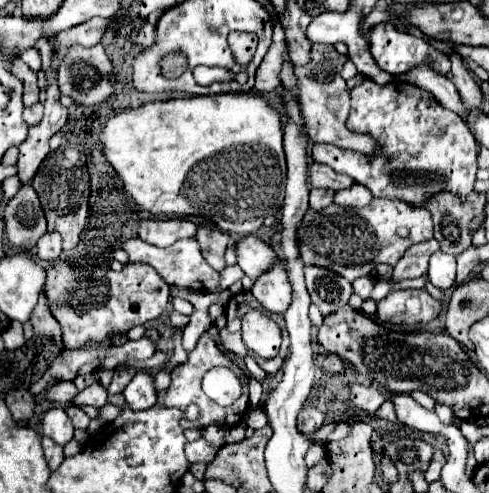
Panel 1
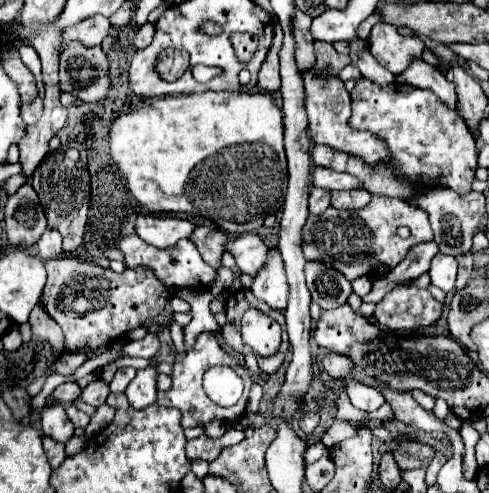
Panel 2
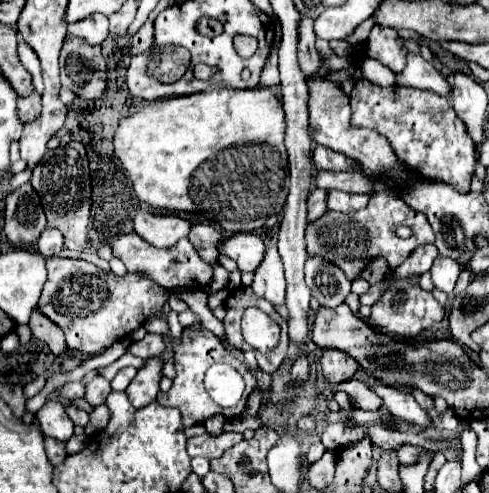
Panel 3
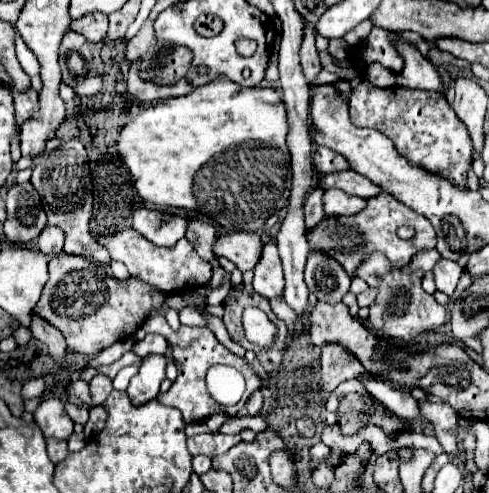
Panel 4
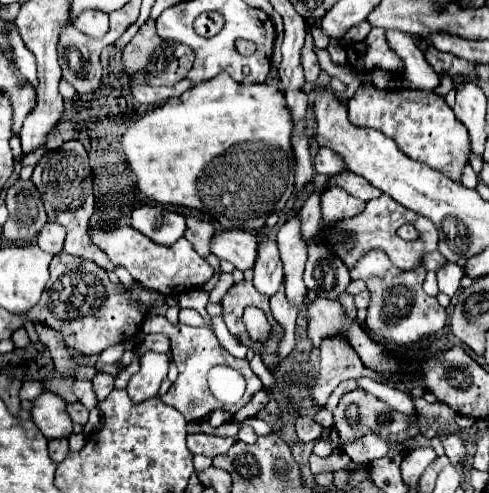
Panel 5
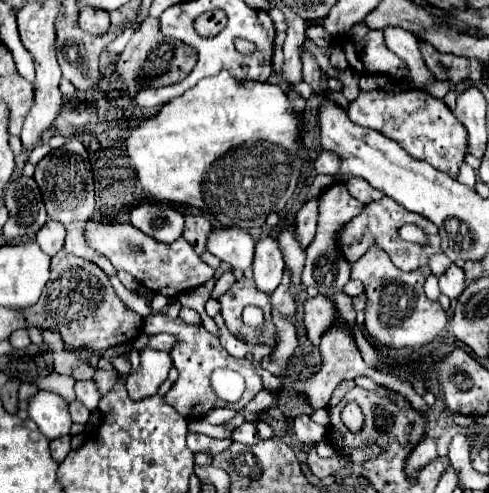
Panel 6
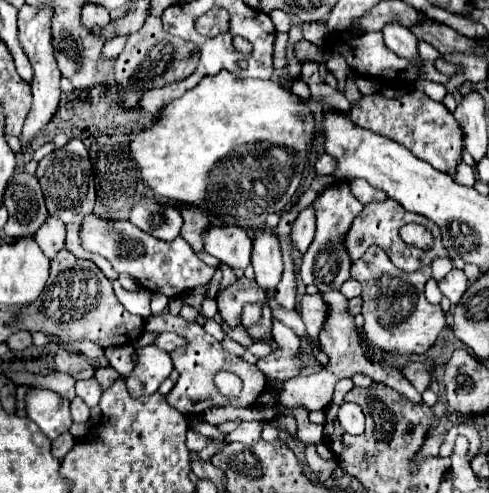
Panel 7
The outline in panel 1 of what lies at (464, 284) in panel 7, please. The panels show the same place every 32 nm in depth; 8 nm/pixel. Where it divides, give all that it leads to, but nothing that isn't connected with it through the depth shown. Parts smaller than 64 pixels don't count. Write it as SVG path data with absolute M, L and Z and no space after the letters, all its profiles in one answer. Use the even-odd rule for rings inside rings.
M440 250L436 254L432 254L428 278L440 290L452 288L456 282L456 258L450 254L444 254Z

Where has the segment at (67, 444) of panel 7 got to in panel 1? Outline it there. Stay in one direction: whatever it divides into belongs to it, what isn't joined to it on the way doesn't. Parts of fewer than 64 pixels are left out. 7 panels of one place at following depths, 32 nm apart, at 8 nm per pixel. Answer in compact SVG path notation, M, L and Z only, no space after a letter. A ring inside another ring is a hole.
M42 438L42 446L44 446L44 454L46 454L46 460L48 460L48 466L50 466L50 470L56 470L60 464L62 464L62 460L64 460L64 448L60 446L60 444L56 444L56 442L52 442L50 438Z

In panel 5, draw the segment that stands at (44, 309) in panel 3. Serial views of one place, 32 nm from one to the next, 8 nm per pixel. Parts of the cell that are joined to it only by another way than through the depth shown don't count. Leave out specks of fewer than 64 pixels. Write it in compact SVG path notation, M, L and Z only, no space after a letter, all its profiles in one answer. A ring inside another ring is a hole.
M60 252L50 262L50 280L40 302L28 310L28 322L44 324L62 332L68 348L92 356L104 352L108 346L134 338L142 330L144 314L132 306L132 300L152 308L156 298L158 292L138 290L138 284L128 294L120 294L116 292L116 286L108 282L108 274L94 262Z

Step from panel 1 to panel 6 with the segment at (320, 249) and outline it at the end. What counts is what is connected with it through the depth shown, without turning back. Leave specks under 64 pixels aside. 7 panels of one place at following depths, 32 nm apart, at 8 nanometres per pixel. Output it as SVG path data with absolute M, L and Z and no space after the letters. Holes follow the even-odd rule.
M384 196L384 198L378 200L378 202L366 204L364 210L340 232L340 248L342 248L342 252L344 252L344 256L346 256L346 260L348 260L350 264L354 264L370 246L380 246L380 248L390 256L390 260L394 262L394 266L398 266L398 268L404 270L404 272L412 272L412 270L416 270L416 268L420 268L420 266L426 266L430 256L442 252L442 250L440 250L440 236L438 236L436 224L432 224L430 220L426 220L424 216L420 216L420 214L416 214L416 212L408 212L404 206L396 204L396 202L394 202L392 198L388 198L388 196ZM408 222L420 226L420 228L430 236L428 246L408 244L408 242L404 242L404 240L398 236L400 226L404 226L404 224L408 224Z

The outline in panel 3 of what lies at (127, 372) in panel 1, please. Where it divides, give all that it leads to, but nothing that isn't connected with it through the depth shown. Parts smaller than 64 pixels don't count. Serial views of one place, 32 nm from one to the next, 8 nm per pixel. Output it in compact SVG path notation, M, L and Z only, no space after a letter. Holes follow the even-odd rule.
M131 366L120 369L111 381L112 391L125 391L136 374L137 369Z

